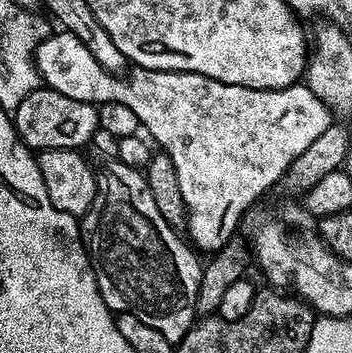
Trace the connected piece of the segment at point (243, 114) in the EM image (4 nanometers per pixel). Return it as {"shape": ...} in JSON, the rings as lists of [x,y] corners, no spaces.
{"shape":[[[58,30],[51,33],[37,47],[37,52],[33,54],[33,61],[37,65],[37,73],[40,82],[46,87],[50,87],[55,93],[63,93],[63,97],[71,97],[74,101],[87,101],[94,105],[103,103],[122,103],[131,109],[131,113],[135,113],[135,117],[139,117],[142,128],[158,143],[158,148],[163,149],[164,154],[171,157],[175,165],[175,171],[179,173],[179,189],[183,193],[183,201],[187,205],[188,238],[196,247],[198,252],[216,253],[222,251],[223,248],[234,242],[233,234],[237,231],[237,226],[241,223],[241,214],[256,201],[260,195],[265,195],[274,186],[280,184],[286,169],[291,165],[291,161],[295,161],[295,157],[299,157],[299,153],[303,153],[303,149],[308,149],[313,142],[323,134],[323,129],[327,129],[331,122],[331,112],[329,107],[319,97],[315,97],[315,93],[310,87],[304,85],[294,85],[292,87],[284,87],[283,89],[271,89],[264,91],[263,89],[247,89],[243,85],[227,85],[223,81],[215,81],[211,77],[203,77],[199,73],[187,73],[186,71],[152,71],[146,67],[134,66],[124,77],[120,74],[103,69],[103,65],[99,65],[99,61],[95,61],[95,57],[91,57],[87,45],[83,45],[83,41],[79,41],[79,37],[75,37],[70,31]]]}

